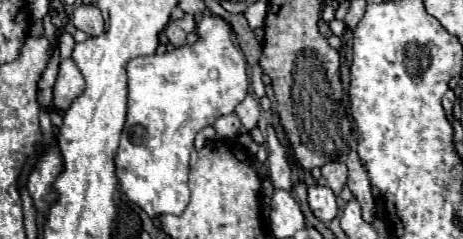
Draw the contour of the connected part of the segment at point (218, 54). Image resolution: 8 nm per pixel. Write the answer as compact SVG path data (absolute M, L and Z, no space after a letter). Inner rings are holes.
M203 16L195 28L197 42L183 46L167 54L139 56L127 64L129 76L129 106L127 122L121 134L121 146L115 156L117 178L123 192L131 202L141 206L151 218L161 214L181 214L189 204L189 154L193 150L193 138L199 130L213 124L217 118L231 114L235 106L247 96L249 78L243 52L231 40L231 24L221 16Z

